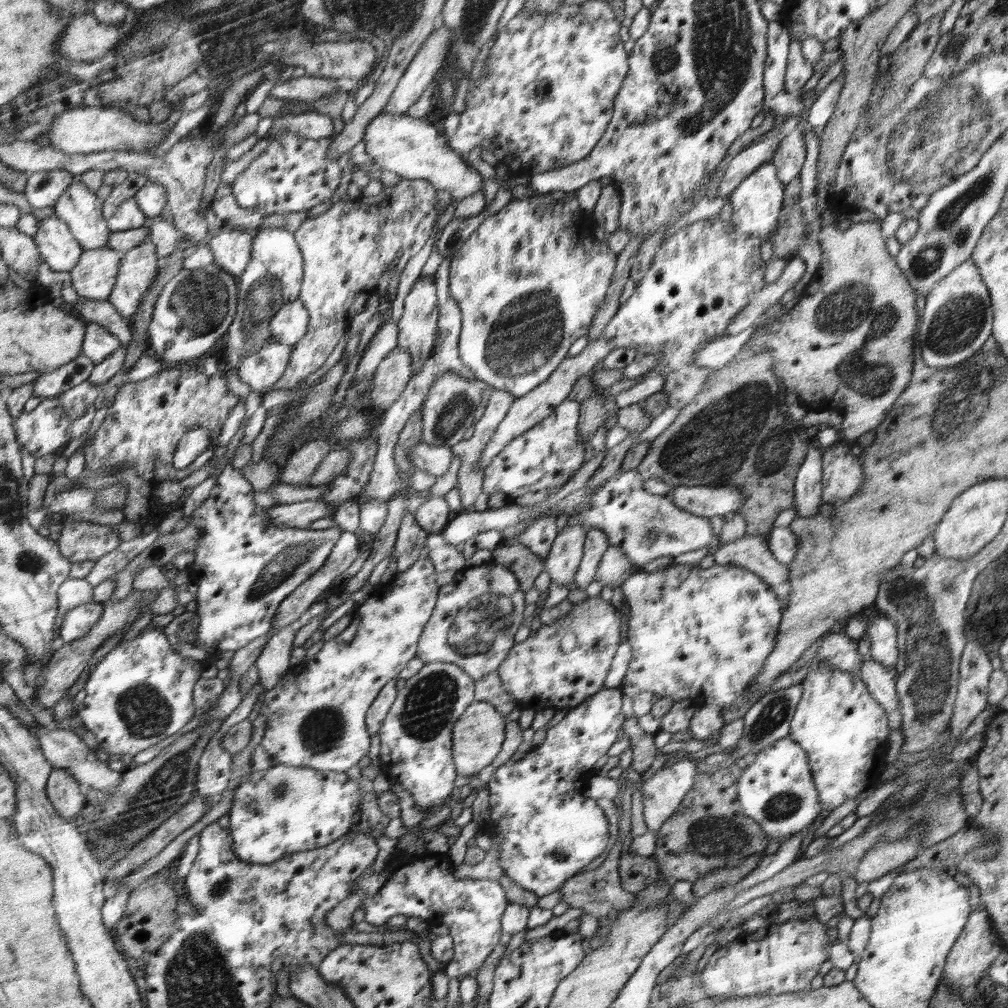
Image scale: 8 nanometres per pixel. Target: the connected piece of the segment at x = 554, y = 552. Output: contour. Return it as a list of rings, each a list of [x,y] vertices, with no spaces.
[[[579,524],[560,531],[552,543],[550,552],[544,560],[545,572],[550,575],[551,583],[568,587],[575,581],[576,572],[586,550],[587,532],[592,527]]]

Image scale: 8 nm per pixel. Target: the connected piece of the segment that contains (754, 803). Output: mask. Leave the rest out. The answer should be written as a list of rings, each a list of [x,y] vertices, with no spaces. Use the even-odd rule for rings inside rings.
[[[789,736],[757,752],[750,765],[744,764],[738,785],[743,813],[761,825],[768,836],[789,837],[808,827],[820,814],[818,791],[812,780],[806,751]]]

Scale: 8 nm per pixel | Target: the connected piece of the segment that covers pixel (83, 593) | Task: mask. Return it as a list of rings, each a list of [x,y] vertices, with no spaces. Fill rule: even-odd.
[[[70,578],[59,591],[60,614],[56,618],[56,651],[65,646],[63,638],[58,639],[59,634],[62,632],[66,615],[80,606],[94,602],[94,590],[96,588],[86,578]]]

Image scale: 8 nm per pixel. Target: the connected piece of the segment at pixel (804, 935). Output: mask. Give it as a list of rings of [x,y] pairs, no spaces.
[[[816,916],[809,920],[804,920],[804,922],[792,922],[789,920],[777,923],[768,919],[756,931],[747,934],[742,932],[733,941],[718,948],[717,951],[710,956],[708,964],[702,971],[702,985],[706,987],[708,993],[711,993],[711,996],[778,996],[779,994],[796,992],[796,990],[805,990],[806,986],[810,984],[810,980],[818,974],[820,966],[822,966],[826,960],[829,960],[828,948],[830,948],[830,940],[828,940],[828,936],[826,936],[826,930],[830,929],[824,928],[824,924],[820,923]]]

